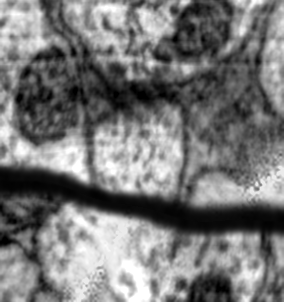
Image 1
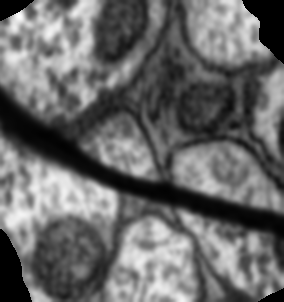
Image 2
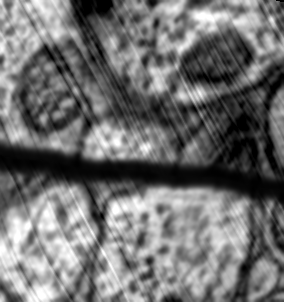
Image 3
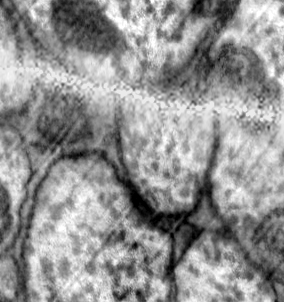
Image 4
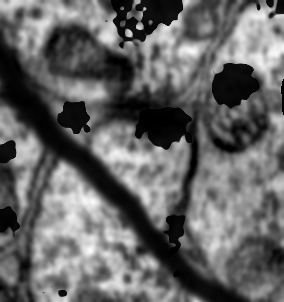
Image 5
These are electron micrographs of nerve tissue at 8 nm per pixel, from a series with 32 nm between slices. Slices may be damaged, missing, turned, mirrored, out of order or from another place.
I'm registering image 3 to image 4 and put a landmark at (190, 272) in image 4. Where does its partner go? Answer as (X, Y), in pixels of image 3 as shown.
(82, 230)

